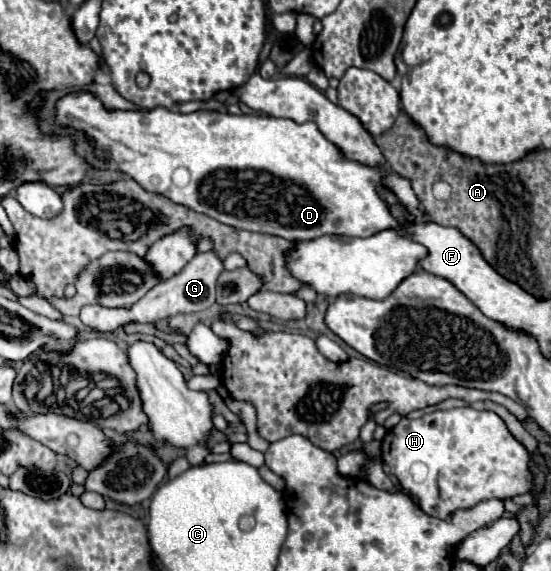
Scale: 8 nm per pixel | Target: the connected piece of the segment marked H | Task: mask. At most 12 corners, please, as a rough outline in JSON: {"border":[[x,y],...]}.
{"border":[[469,406],[401,418],[381,460],[447,518],[533,490],[529,450]]}

